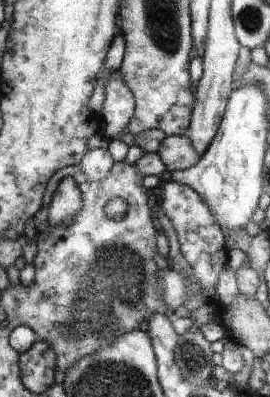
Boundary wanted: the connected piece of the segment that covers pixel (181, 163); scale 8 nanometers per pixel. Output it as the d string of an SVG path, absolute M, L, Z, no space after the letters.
M187 134L166 136L157 153L170 172L189 169L201 159Z

